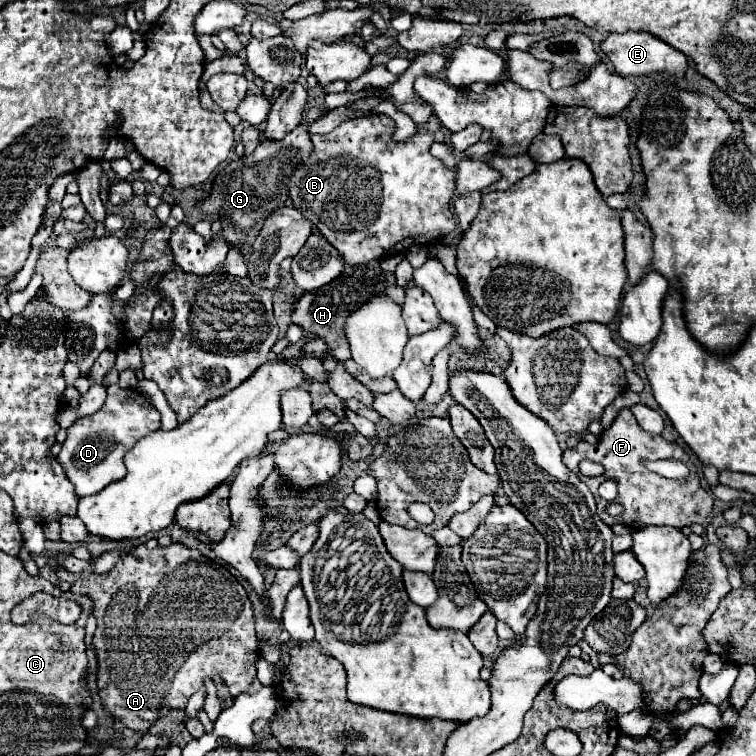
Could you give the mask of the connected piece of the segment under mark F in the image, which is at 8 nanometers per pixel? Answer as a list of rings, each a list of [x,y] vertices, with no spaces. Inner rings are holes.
[[[622,409],[618,413],[618,417],[614,419],[614,423],[610,425],[610,429],[606,429],[600,435],[600,441],[596,445],[590,445],[586,441],[580,441],[576,447],[564,451],[564,463],[570,471],[582,475],[578,471],[578,463],[584,459],[592,459],[604,465],[606,473],[602,477],[582,477],[584,483],[590,487],[590,491],[596,497],[596,507],[598,507],[598,517],[606,523],[622,523],[628,525],[630,529],[638,529],[638,527],[646,527],[646,525],[670,525],[670,527],[690,527],[692,523],[700,523],[704,525],[710,519],[712,513],[712,505],[714,505],[714,497],[712,493],[708,493],[706,489],[702,489],[698,473],[694,463],[690,461],[690,457],[682,451],[680,445],[666,441],[660,435],[660,441],[654,441],[654,435],[646,433],[644,429],[640,429],[640,425],[636,423],[634,415],[630,409]],[[656,459],[680,459],[690,467],[690,475],[686,477],[684,485],[680,481],[674,479],[666,479],[660,477],[656,473],[650,473],[642,461],[656,461]],[[602,481],[616,481],[618,483],[618,497],[614,499],[616,503],[620,503],[624,507],[624,513],[620,517],[612,517],[604,513],[604,499],[600,499],[598,495],[598,487]]]

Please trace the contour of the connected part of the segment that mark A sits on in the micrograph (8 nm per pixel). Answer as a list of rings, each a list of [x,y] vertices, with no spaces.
[[[180,543],[146,549],[136,545],[108,575],[88,575],[72,583],[72,589],[88,595],[94,603],[96,633],[94,649],[98,657],[98,691],[104,711],[132,731],[144,731],[172,709],[184,709],[190,695],[204,685],[204,677],[222,677],[234,697],[248,691],[256,677],[260,643],[254,631],[252,603],[244,587],[226,567],[208,563],[196,549]]]

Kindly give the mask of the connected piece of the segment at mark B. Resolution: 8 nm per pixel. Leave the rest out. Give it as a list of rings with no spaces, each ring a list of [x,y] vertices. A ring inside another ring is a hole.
[[[372,115],[342,121],[326,135],[312,135],[314,151],[306,161],[300,161],[288,181],[288,197],[292,205],[312,221],[312,225],[342,253],[348,265],[362,265],[382,259],[390,253],[400,253],[410,245],[430,245],[456,231],[456,215],[450,209],[454,195],[454,171],[446,169],[430,155],[434,135],[418,131],[410,139],[394,141],[396,123],[386,115]]]

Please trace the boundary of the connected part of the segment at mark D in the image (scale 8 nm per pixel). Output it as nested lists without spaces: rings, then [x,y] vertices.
[[[110,385],[106,391],[108,391],[108,397],[102,409],[90,417],[78,419],[66,431],[68,437],[62,443],[60,453],[56,455],[68,479],[74,483],[78,497],[94,495],[102,491],[106,485],[120,481],[126,475],[122,457],[134,447],[138,439],[160,429],[160,413],[138,389],[122,389],[118,385]]]

